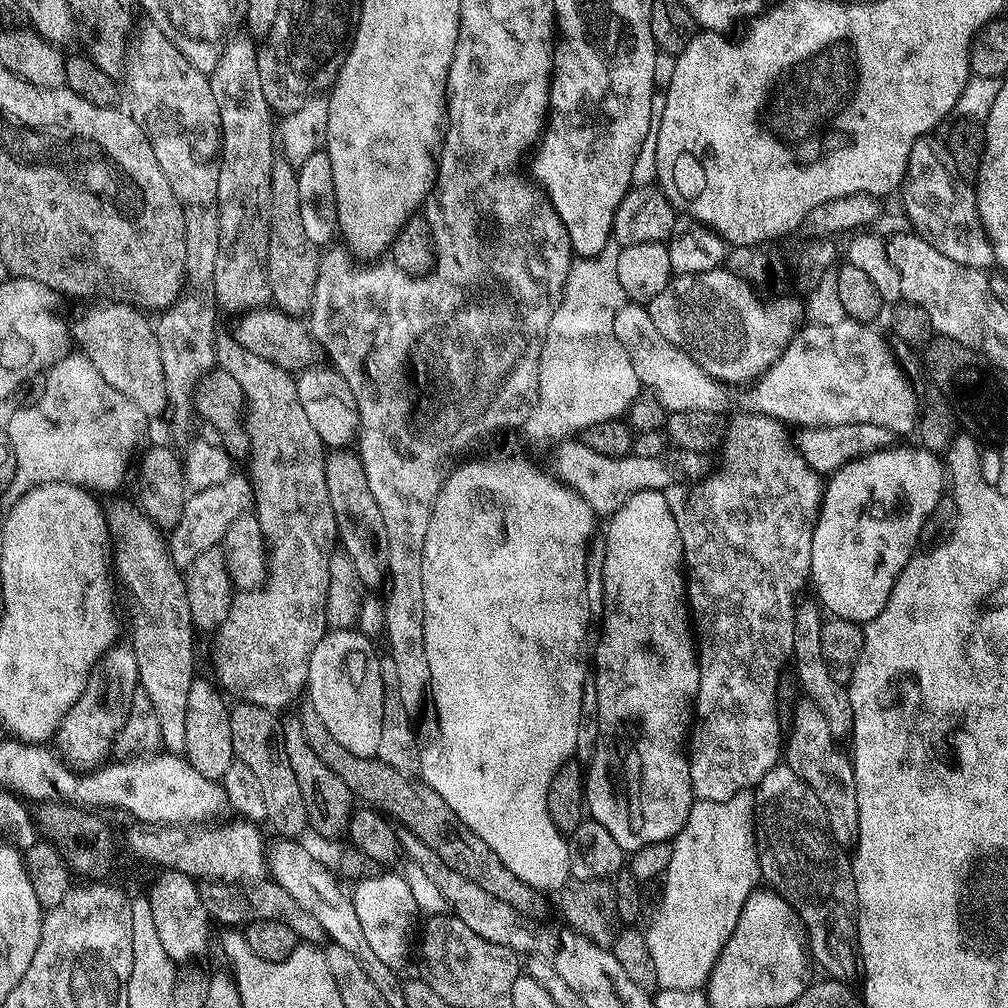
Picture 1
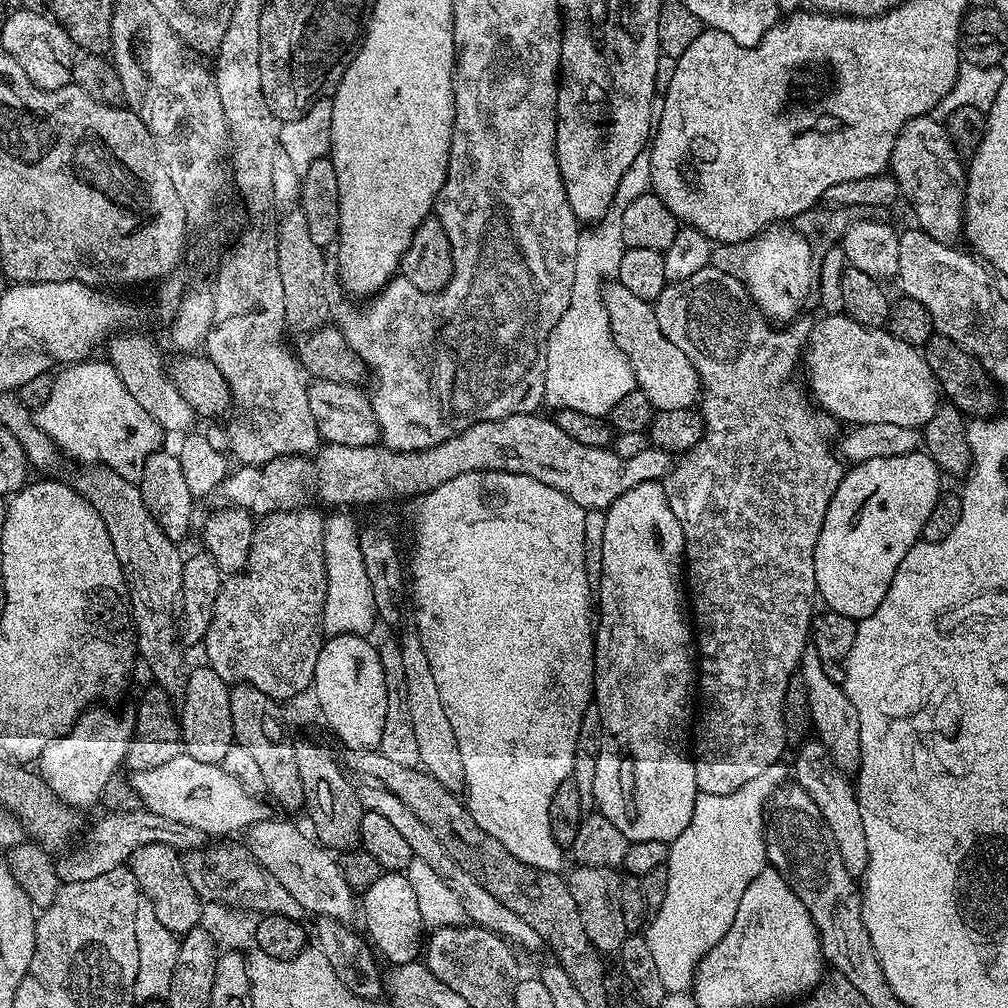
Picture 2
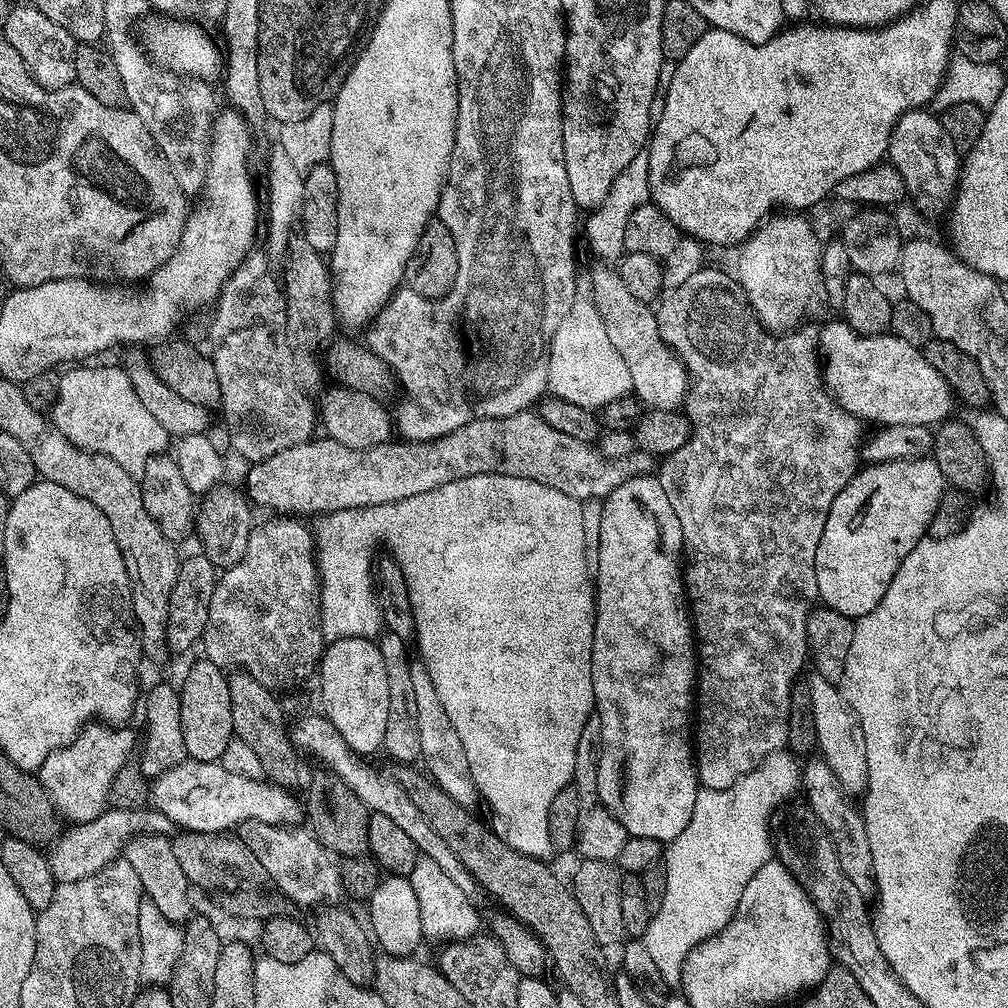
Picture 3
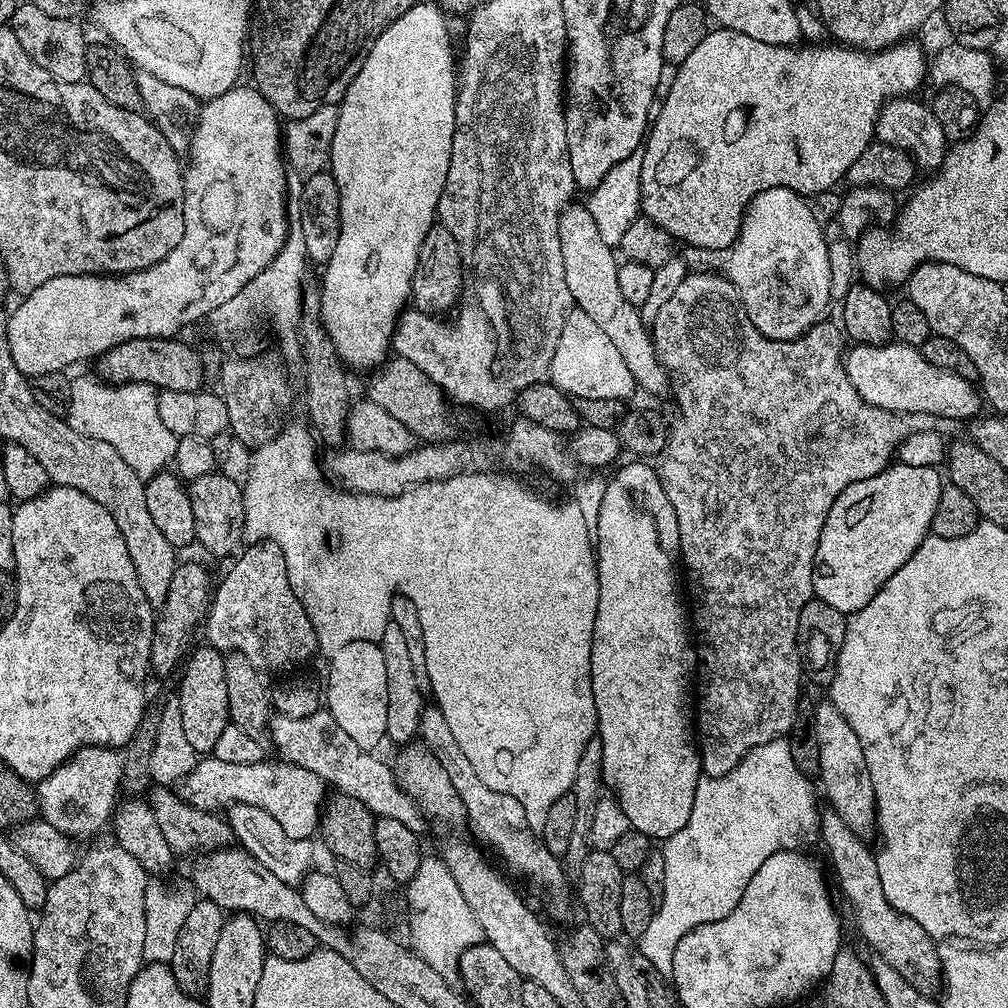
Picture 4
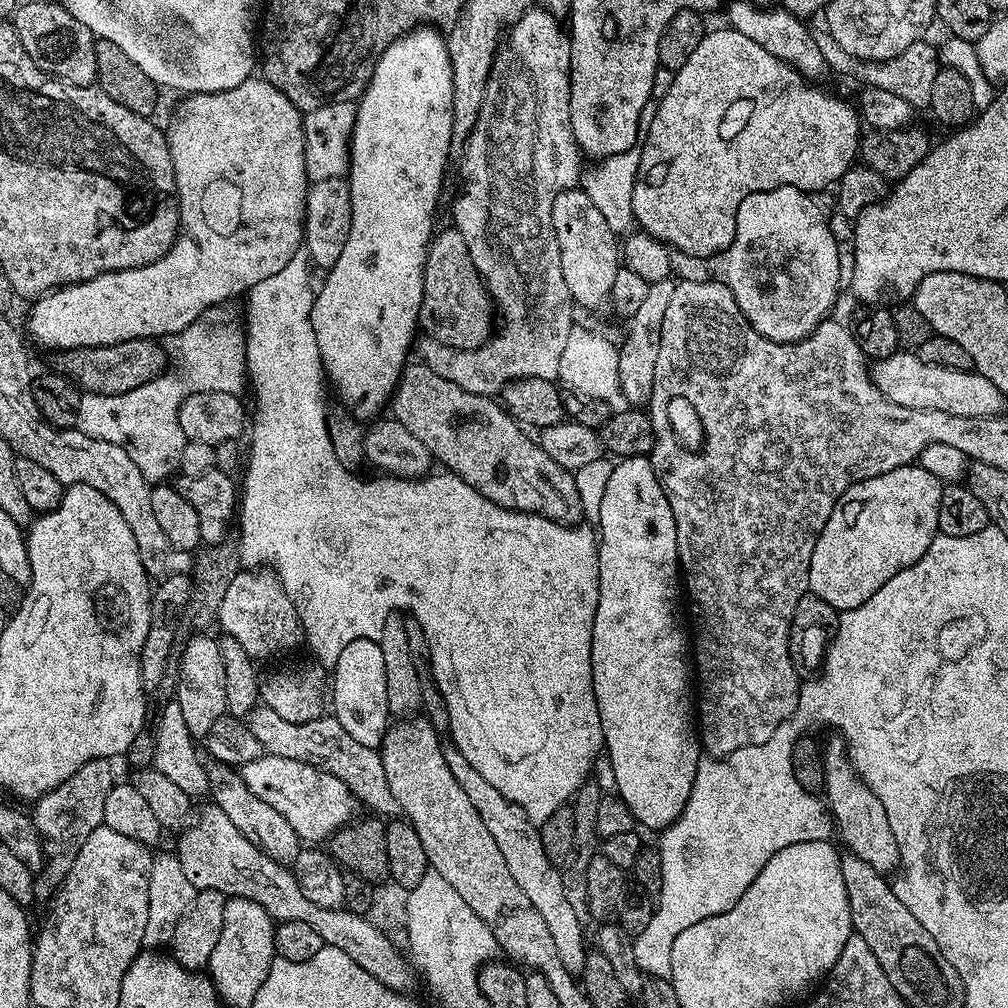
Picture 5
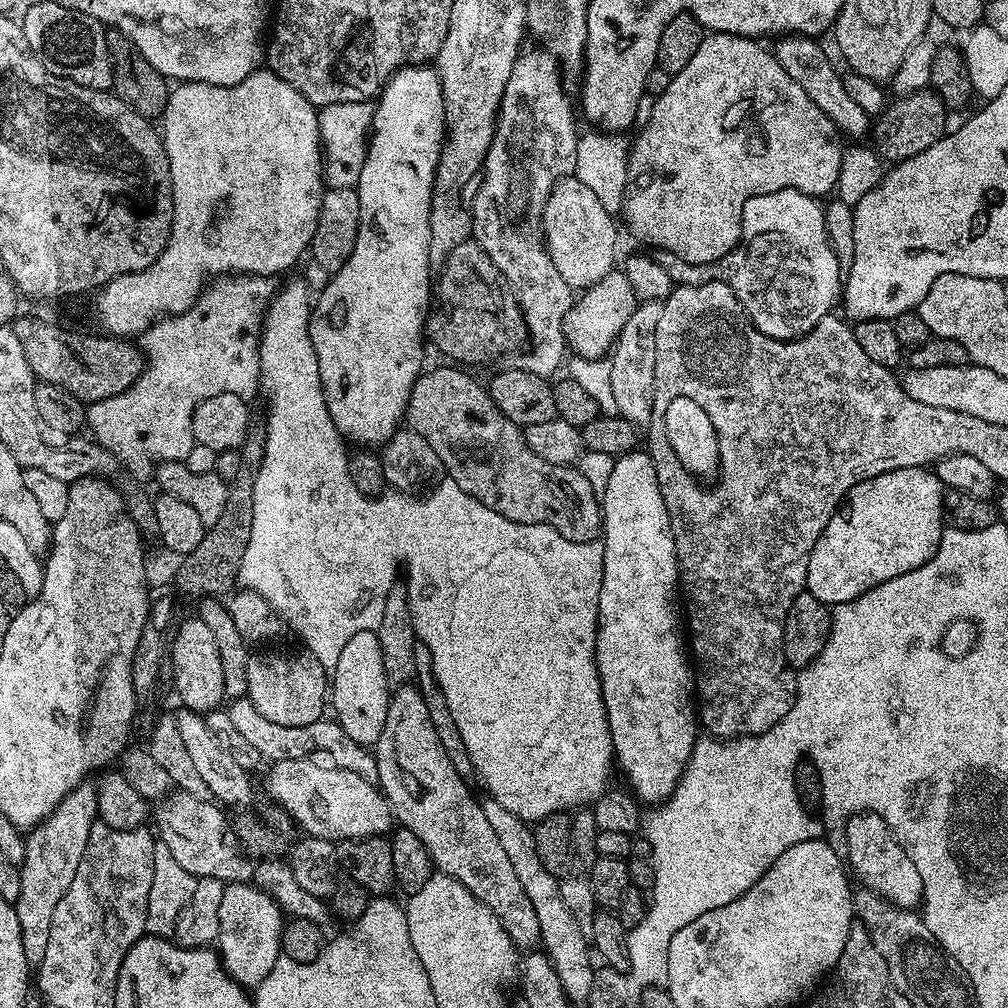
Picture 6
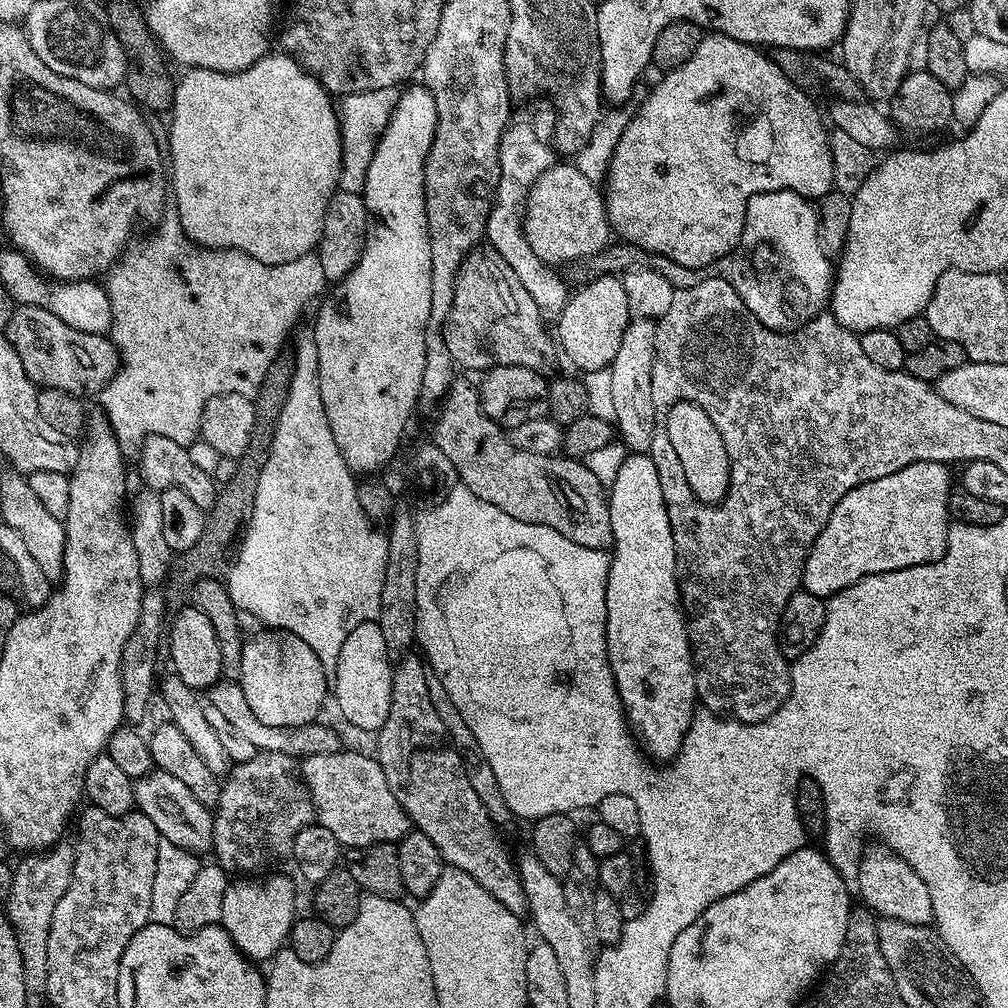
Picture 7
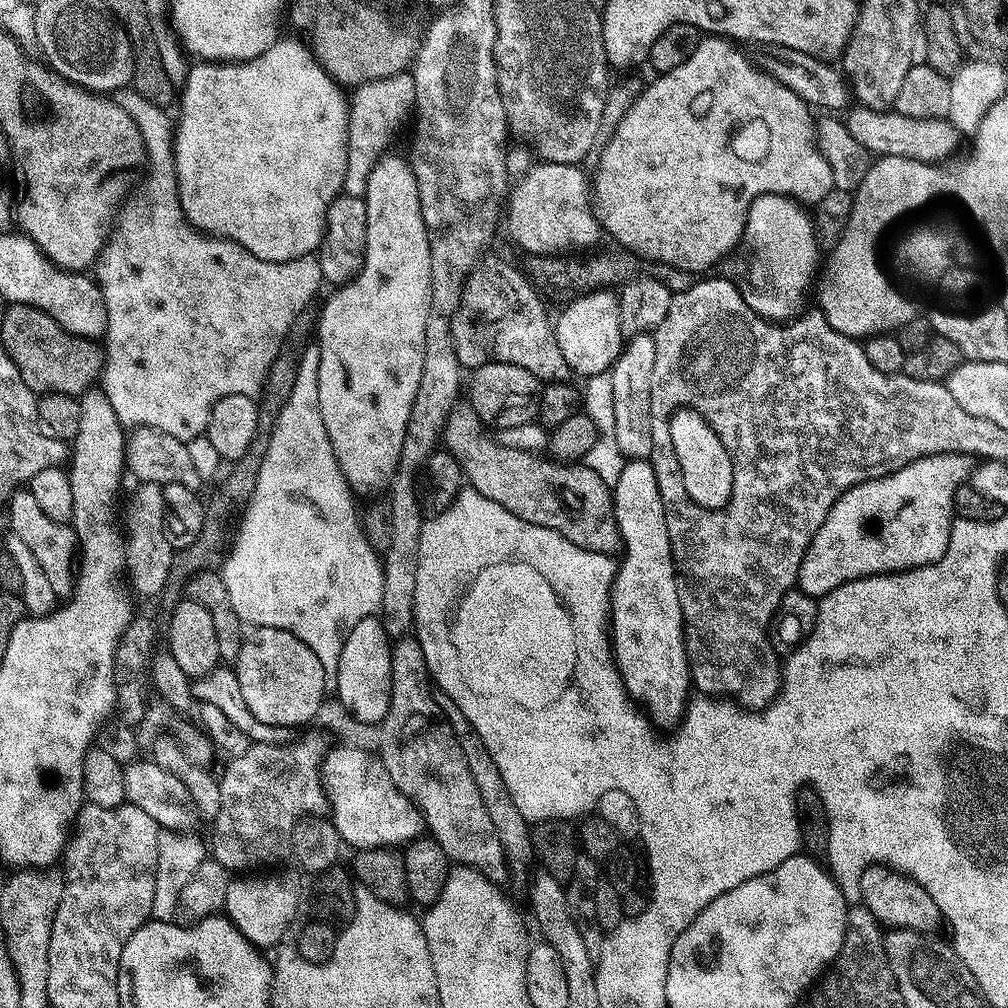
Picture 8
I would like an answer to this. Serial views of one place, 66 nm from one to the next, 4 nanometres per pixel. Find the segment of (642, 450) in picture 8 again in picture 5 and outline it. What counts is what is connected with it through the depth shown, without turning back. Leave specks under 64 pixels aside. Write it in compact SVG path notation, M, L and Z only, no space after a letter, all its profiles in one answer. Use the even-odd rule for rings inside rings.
M669 278L662 282L649 284L646 290L646 299L634 310L634 314L627 317L628 341L619 345L618 382L622 386L622 394L627 398L629 405L644 406L652 399L654 386L654 362L658 362L658 342L662 334L662 317L674 295L677 281Z

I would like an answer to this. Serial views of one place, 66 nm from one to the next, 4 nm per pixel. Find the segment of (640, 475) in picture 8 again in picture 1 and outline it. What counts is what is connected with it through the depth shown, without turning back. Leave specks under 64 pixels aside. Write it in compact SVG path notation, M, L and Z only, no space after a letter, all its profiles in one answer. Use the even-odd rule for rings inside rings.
M642 490L638 494L634 494L630 498L626 498L626 502L622 502L619 510L613 516L607 517L606 524L608 529L602 532L606 544L606 564L603 567L602 578L604 579L604 617L602 626L604 629L600 632L600 641L596 644L596 656L594 652L594 683L596 685L596 701L598 702L598 718L600 723L600 738L596 742L596 749L592 752L591 760L586 764L586 775L584 777L584 803L586 812L591 819L596 820L602 826L606 826L606 830L610 830L610 834L614 837L614 842L618 842L618 846L622 846L622 850L626 854L631 854L639 850L642 846L650 846L650 842L662 842L663 840L671 841L684 828L684 824L688 820L688 815L694 803L692 794L692 783L690 782L690 766L688 765L689 753L686 751L686 745L690 740L690 729L694 723L694 709L696 706L696 695L698 694L698 682L700 681L700 661L698 659L698 649L694 639L694 629L690 619L690 609L686 603L686 576L682 571L684 568L684 551L682 550L682 538L680 537L680 527L674 518L674 514L670 514L670 502L666 502L663 492L655 492L654 490Z

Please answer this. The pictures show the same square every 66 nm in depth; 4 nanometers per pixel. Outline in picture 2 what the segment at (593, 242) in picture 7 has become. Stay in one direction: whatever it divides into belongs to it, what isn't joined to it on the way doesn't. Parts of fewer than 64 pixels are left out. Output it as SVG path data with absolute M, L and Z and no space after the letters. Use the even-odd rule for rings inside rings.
M619 282L604 288L604 305L610 322L610 330L618 350L626 354L630 370L636 379L636 388L650 398L656 412L691 409L702 395L700 375L694 370L690 358L662 334L656 325L656 309L649 301L638 298Z

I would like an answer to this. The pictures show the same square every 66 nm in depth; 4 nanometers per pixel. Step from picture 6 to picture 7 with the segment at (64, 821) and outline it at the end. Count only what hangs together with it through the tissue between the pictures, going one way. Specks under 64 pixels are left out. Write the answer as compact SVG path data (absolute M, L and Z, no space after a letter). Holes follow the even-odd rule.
M57 842L51 848L28 854L20 865L12 868L12 881L3 901L3 915L7 916L18 944L22 960L22 978L26 982L29 997L43 997L46 993L46 946L50 946L50 922L62 894L72 881L72 870L76 861L76 849L71 843Z

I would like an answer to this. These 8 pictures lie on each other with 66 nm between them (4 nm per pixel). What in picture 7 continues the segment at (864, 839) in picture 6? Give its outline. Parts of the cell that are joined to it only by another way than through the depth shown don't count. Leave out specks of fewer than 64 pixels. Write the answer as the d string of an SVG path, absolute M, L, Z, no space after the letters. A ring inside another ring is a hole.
M879 850L868 852L859 857L858 867L854 873L856 888L860 891L863 907L871 910L877 917L898 922L910 922L925 926L933 923L930 890L926 890L926 882L918 878L918 874L903 858L895 852Z

